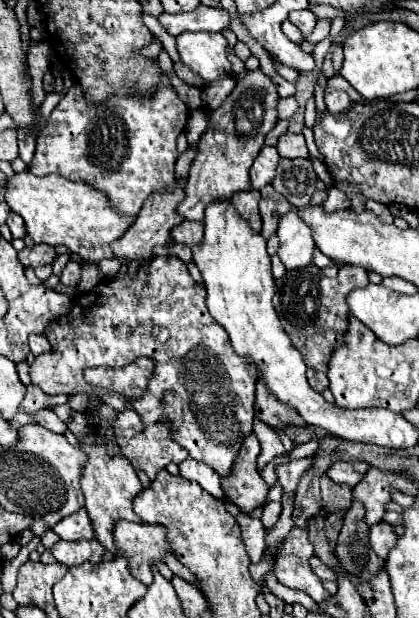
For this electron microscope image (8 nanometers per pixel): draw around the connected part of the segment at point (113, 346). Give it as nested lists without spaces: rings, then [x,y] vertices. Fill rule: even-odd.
[[[158,256],[158,258],[154,258],[150,264],[144,264],[144,266],[136,272],[136,276],[130,276],[130,274],[126,272],[126,274],[116,274],[116,276],[112,276],[112,278],[100,280],[94,290],[90,290],[90,292],[86,292],[86,294],[80,294],[80,296],[74,296],[74,298],[72,298],[72,310],[70,310],[68,314],[60,316],[60,318],[54,318],[54,320],[46,326],[44,336],[48,338],[52,350],[46,352],[46,354],[36,356],[34,364],[30,366],[30,378],[32,378],[32,384],[34,384],[34,386],[40,386],[40,388],[42,388],[46,394],[50,394],[50,396],[76,393],[94,394],[100,397],[104,404],[116,408],[118,412],[126,408],[126,400],[128,400],[128,402],[132,404],[132,408],[140,414],[140,420],[142,420],[144,424],[152,424],[152,422],[166,422],[166,424],[170,424],[174,442],[178,442],[182,448],[186,448],[188,454],[190,454],[194,460],[208,464],[208,466],[214,468],[220,476],[228,476],[228,474],[230,474],[230,466],[232,466],[232,462],[234,462],[234,458],[236,458],[236,454],[238,454],[238,450],[240,450],[242,440],[252,432],[252,420],[254,420],[254,408],[252,408],[252,404],[254,404],[254,386],[256,386],[258,370],[256,370],[256,366],[252,366],[252,362],[248,362],[248,358],[240,358],[240,356],[232,350],[232,344],[230,344],[230,338],[228,338],[226,330],[208,314],[208,308],[206,308],[206,290],[204,290],[204,286],[198,284],[198,282],[194,282],[194,278],[190,276],[186,264],[184,264],[178,256]],[[138,356],[146,356],[146,358],[152,358],[152,360],[156,362],[154,374],[152,374],[152,378],[148,380],[148,390],[144,392],[142,398],[126,398],[126,396],[122,396],[122,394],[112,394],[112,392],[108,392],[106,389],[97,389],[84,380],[84,370],[86,370],[86,368],[96,368],[96,366],[122,368],[122,366],[134,362]]]

